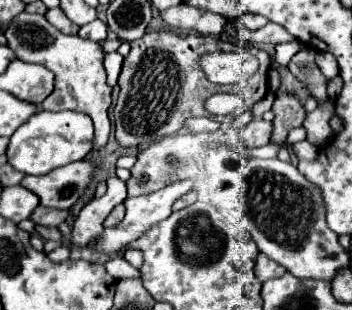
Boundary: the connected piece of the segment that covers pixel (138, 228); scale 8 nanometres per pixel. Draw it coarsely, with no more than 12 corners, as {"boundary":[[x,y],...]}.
{"boundary":[[180,180],[152,194],[126,198],[126,216],[106,228],[96,250],[120,252],[156,222],[190,190]]}

